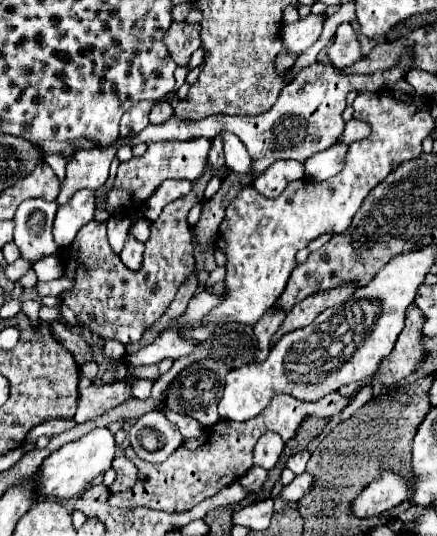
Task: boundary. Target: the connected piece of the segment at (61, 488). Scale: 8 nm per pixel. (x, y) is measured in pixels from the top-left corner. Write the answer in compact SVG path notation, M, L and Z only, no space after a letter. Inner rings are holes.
M107 427L93 429L91 433L87 433L79 441L63 445L55 453L51 453L43 461L41 469L37 471L37 475L35 475L37 495L41 495L41 497L59 497L59 499L71 499L71 497L75 497L77 493L85 491L85 487L97 475L105 473L111 467L113 453L115 453L115 439L113 439L113 433Z

